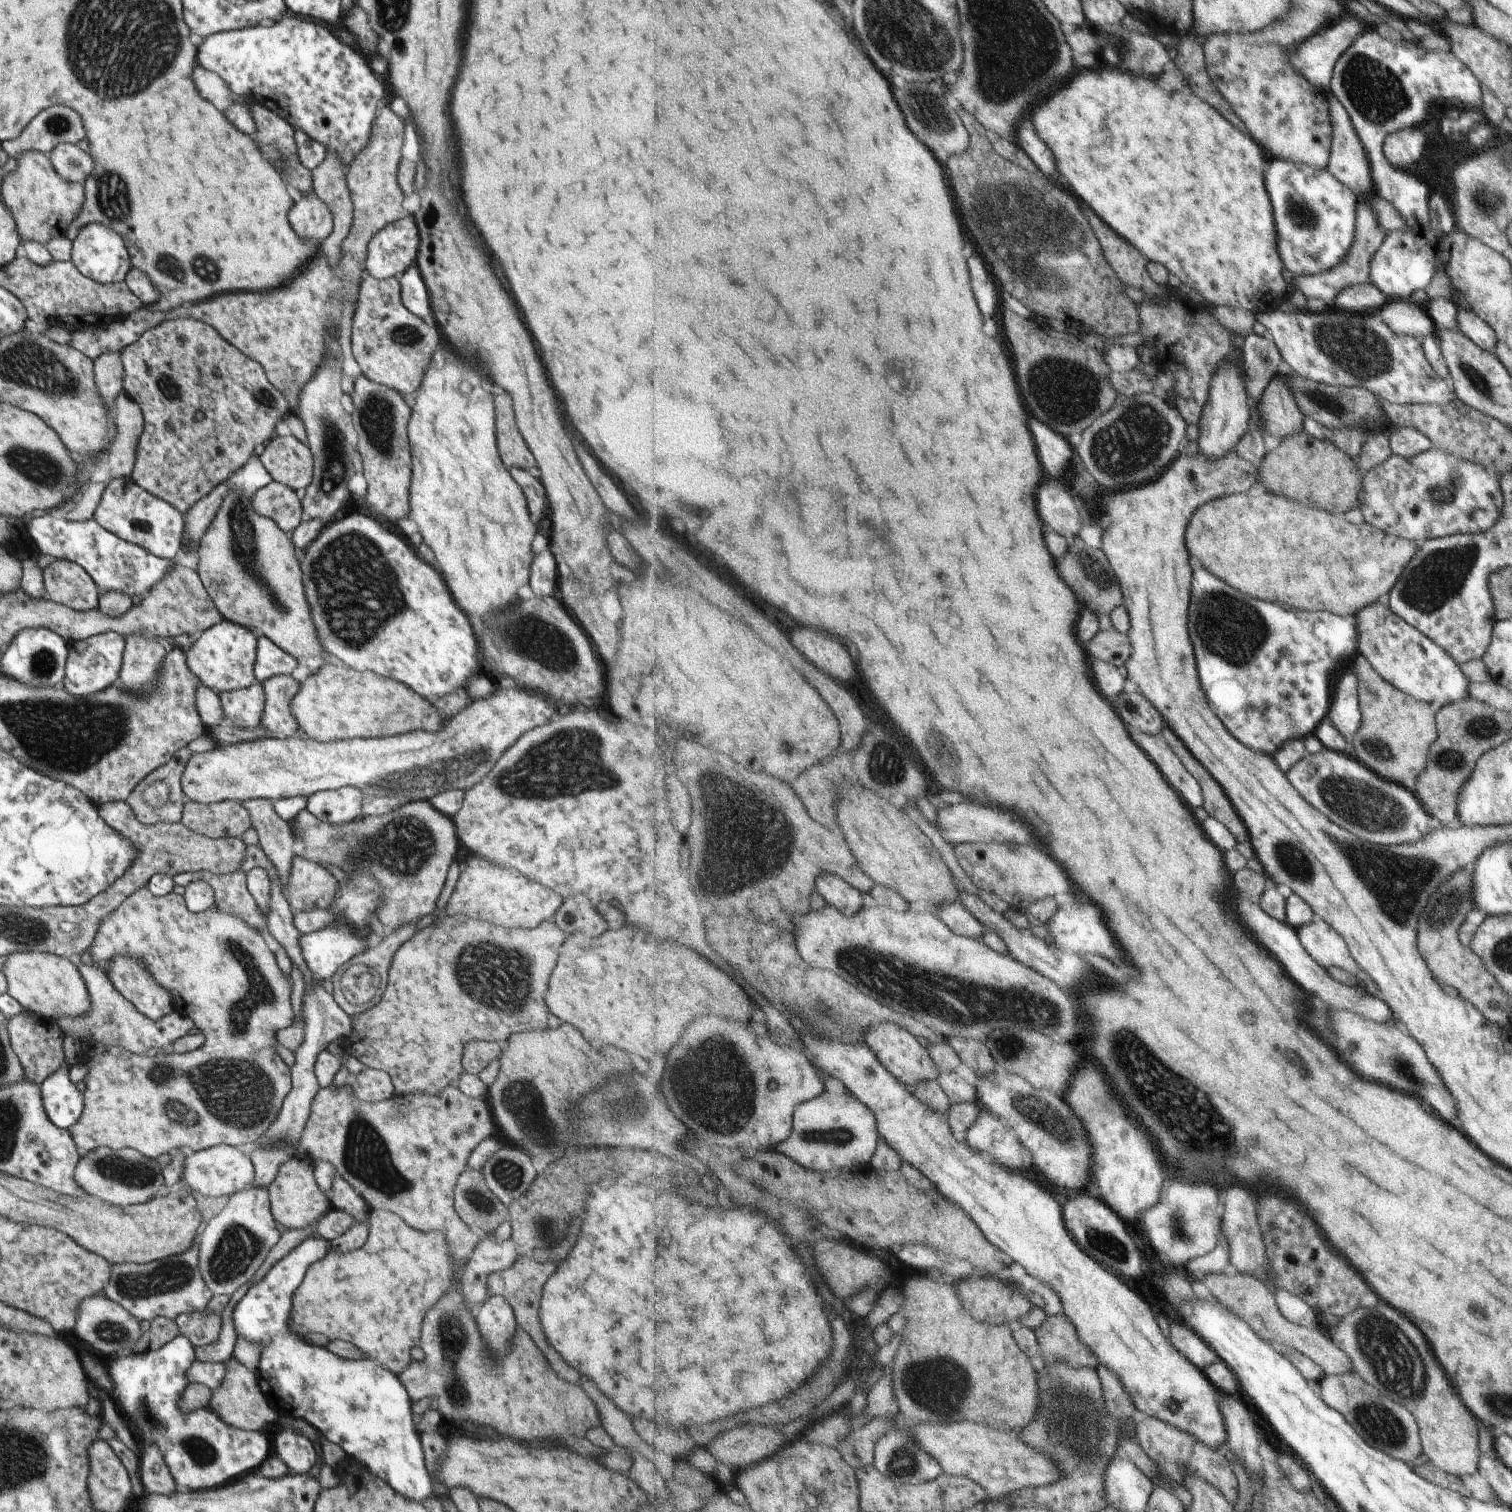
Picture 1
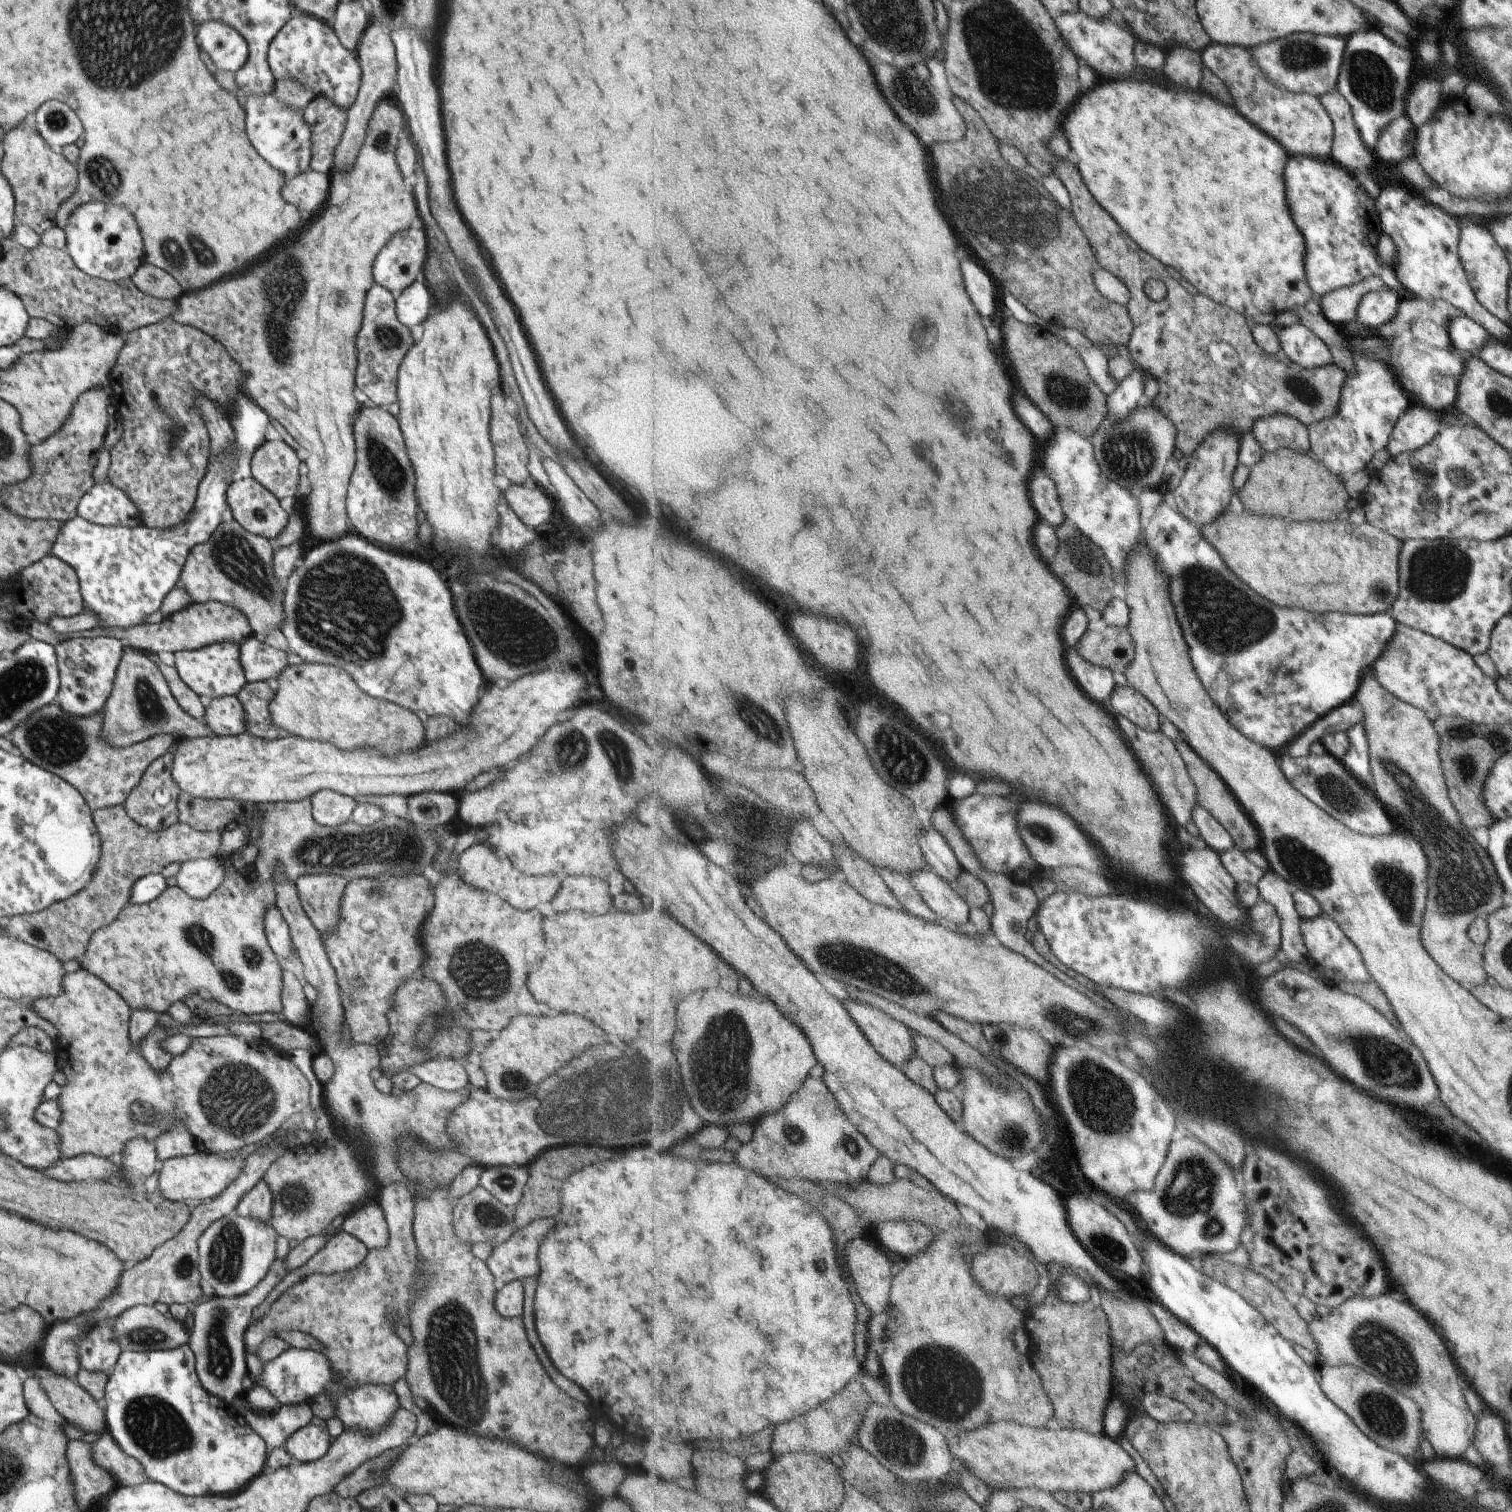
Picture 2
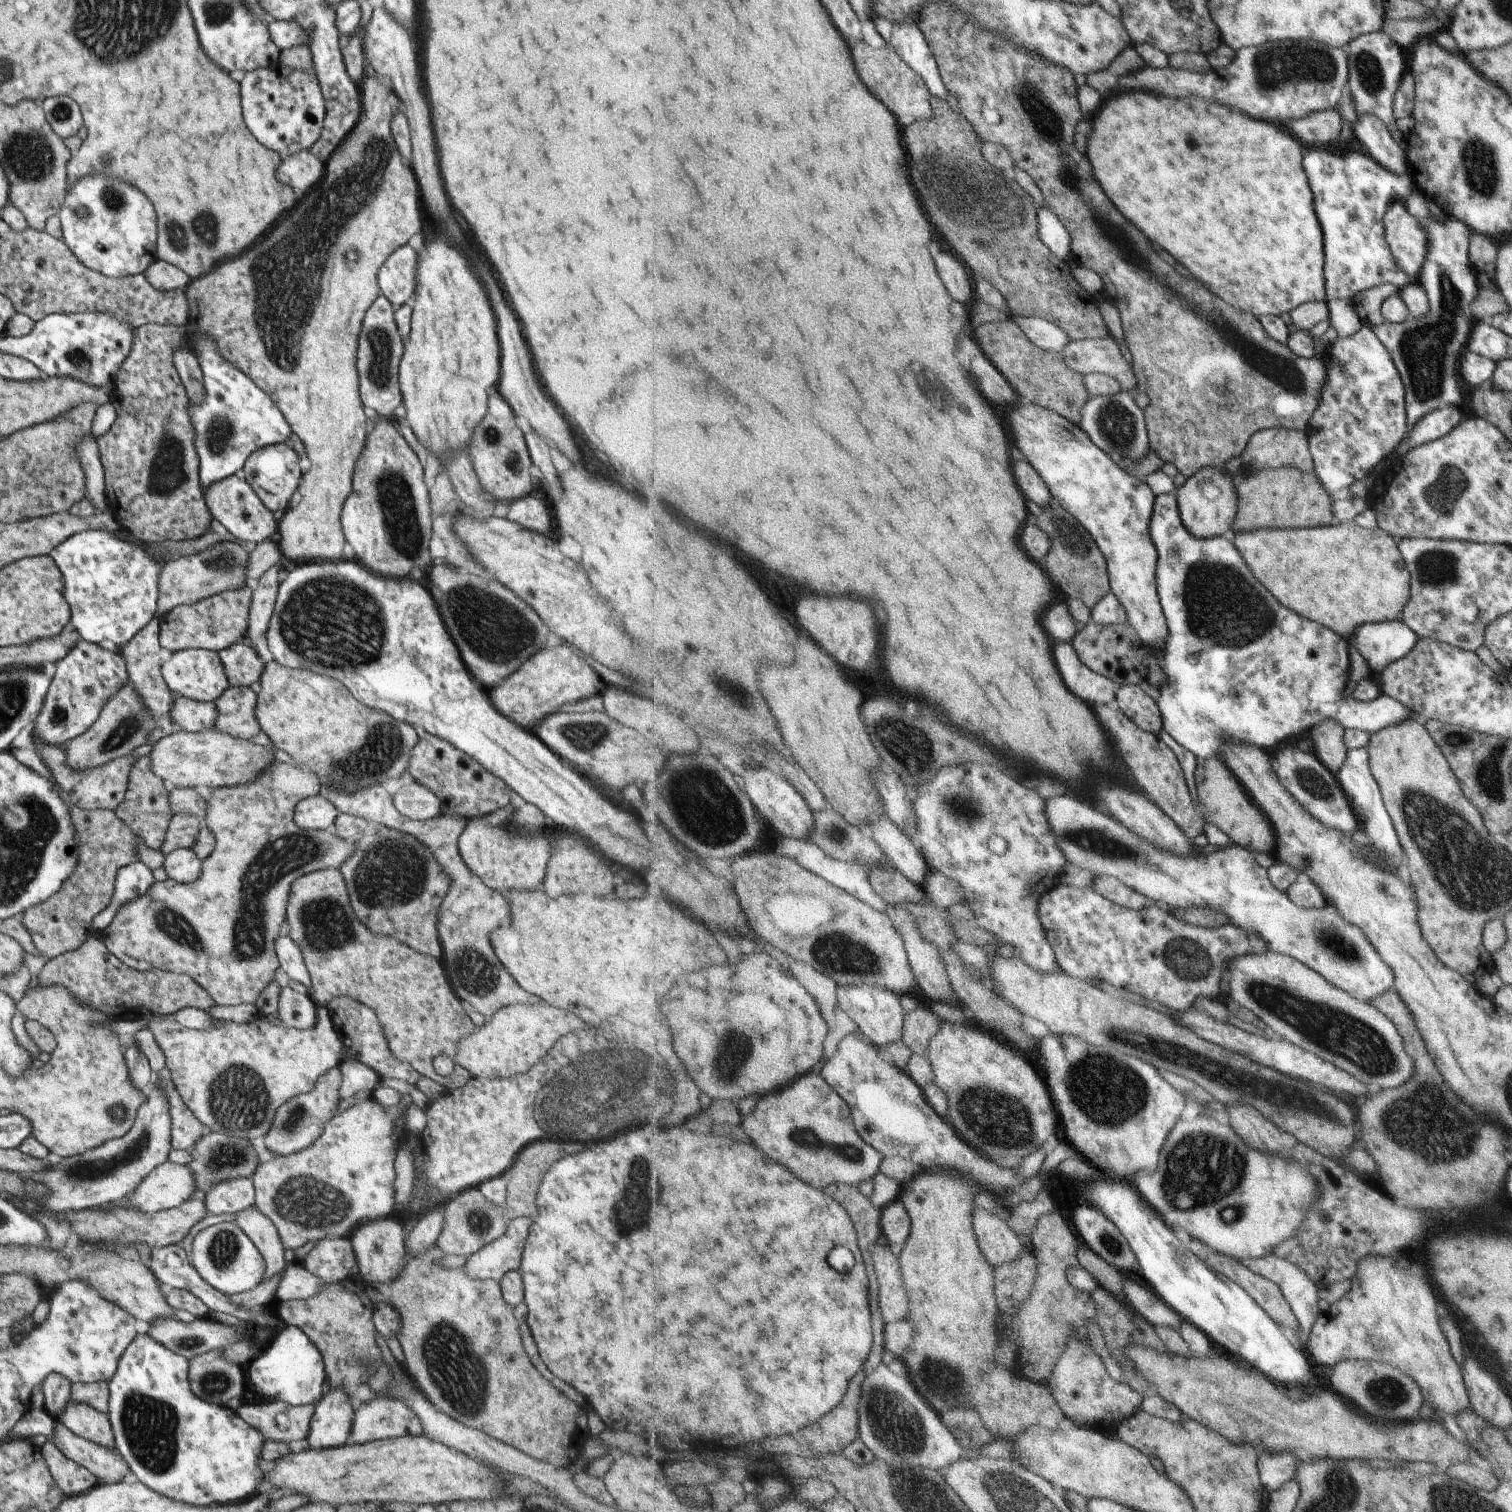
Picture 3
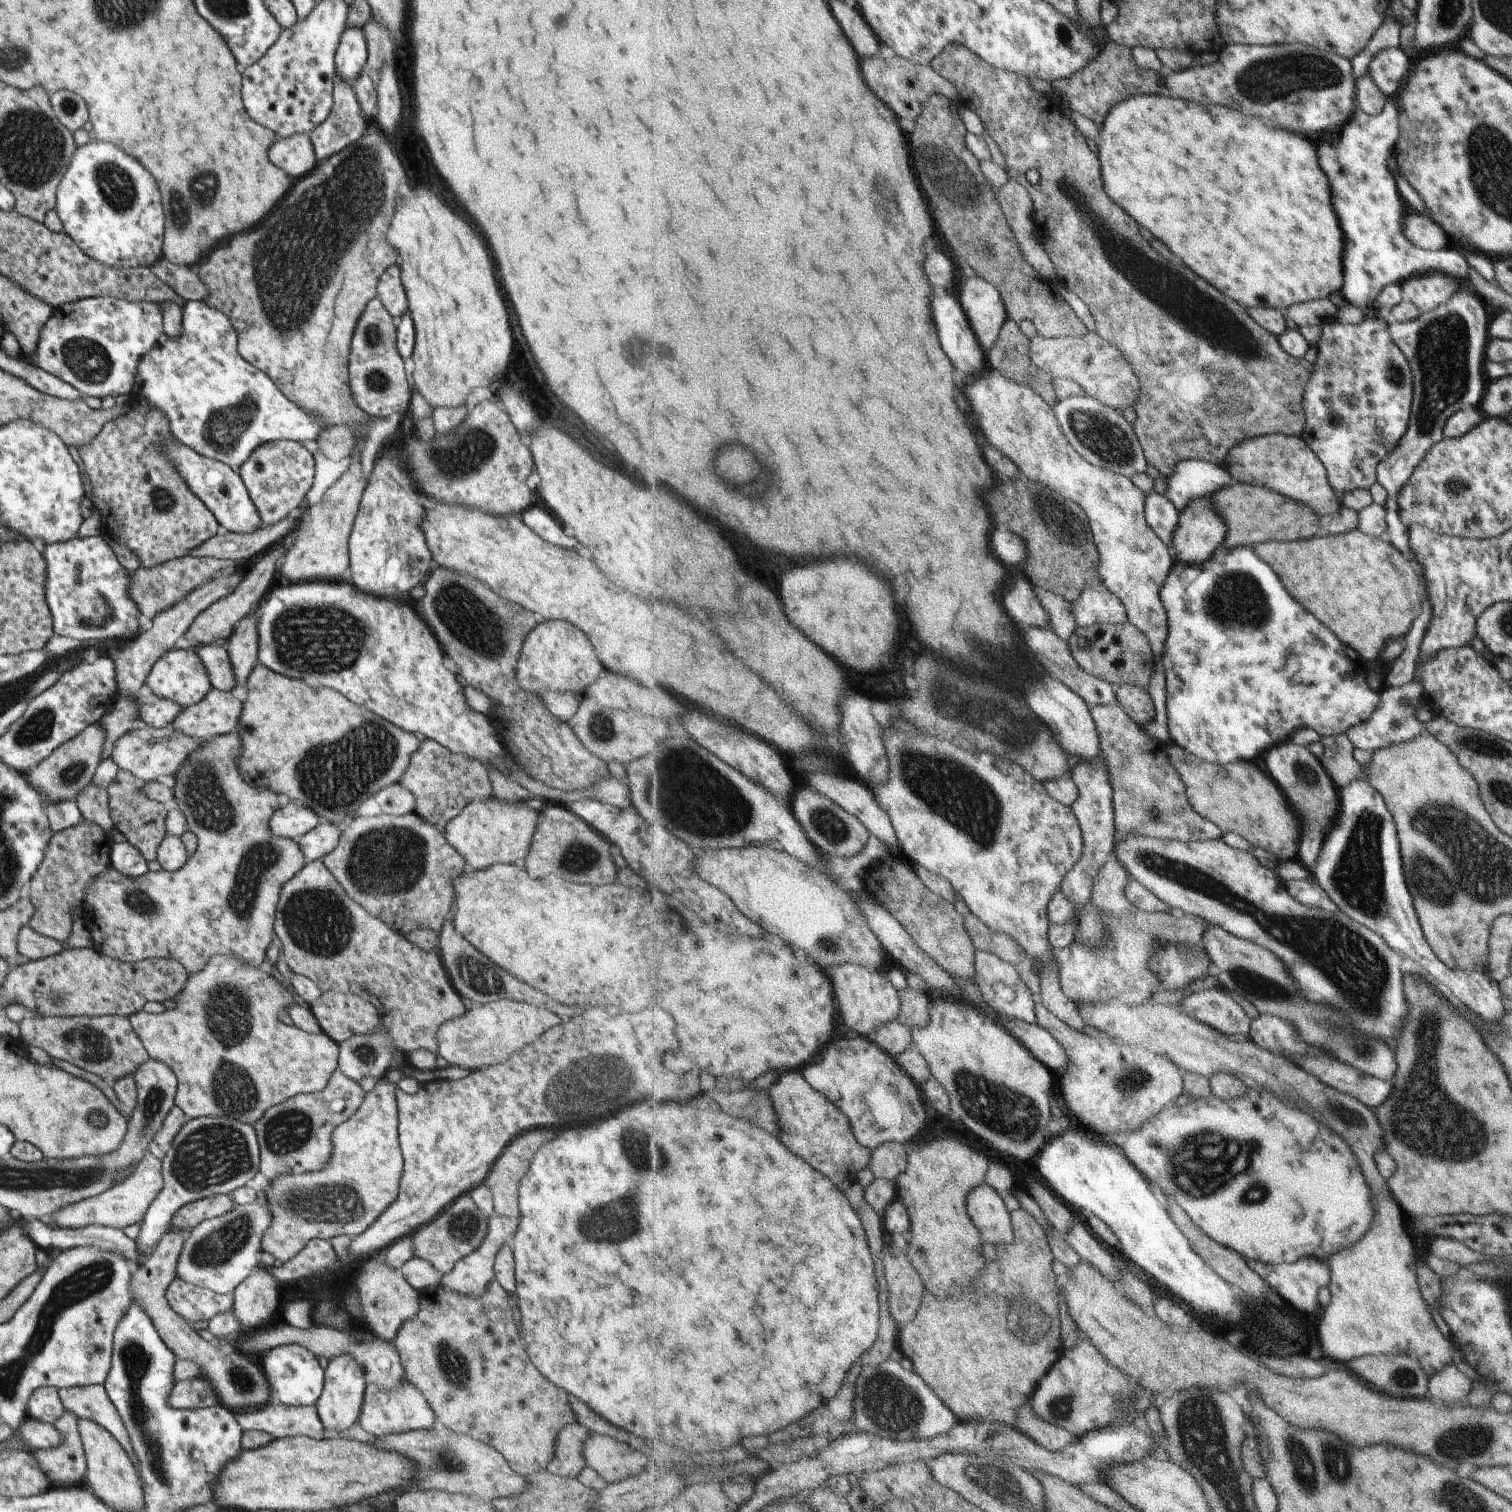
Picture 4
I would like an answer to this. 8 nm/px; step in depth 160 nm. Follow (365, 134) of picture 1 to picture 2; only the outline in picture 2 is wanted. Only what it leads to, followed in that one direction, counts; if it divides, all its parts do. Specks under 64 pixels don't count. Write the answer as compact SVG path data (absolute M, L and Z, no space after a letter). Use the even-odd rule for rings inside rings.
M293 11L278 28L269 41L265 60L274 82L279 78L291 78L311 90L314 98L332 101L344 111L353 104L361 84L361 69L356 55L350 54L339 42L329 24L305 13ZM207 21L195 26L201 40L203 55L220 71L235 72L244 66L248 57L246 40L229 25Z

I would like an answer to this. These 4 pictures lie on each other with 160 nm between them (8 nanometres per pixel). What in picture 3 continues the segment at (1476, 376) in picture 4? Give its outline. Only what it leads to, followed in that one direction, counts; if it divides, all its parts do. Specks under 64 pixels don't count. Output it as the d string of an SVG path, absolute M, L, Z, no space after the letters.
M1415 194L1413 202L1405 202L1403 206L1414 221L1425 228L1426 251L1415 280L1426 292L1428 311L1419 318L1407 318L1400 323L1384 320L1371 329L1395 363L1405 390L1409 390L1405 410L1409 410L1410 429L1424 414L1447 404L1457 404L1461 402L1461 396L1466 395L1456 364L1465 350L1466 338L1474 322L1468 316L1468 306L1477 294L1479 278L1469 266L1468 236L1471 230L1465 224L1445 214L1443 221L1438 222L1429 214L1425 202Z

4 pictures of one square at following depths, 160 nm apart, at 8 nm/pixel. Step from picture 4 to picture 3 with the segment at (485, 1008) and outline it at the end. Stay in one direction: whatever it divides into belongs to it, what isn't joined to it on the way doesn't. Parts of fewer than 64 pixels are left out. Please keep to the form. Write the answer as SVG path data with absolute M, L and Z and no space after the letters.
M547 1004L537 1006L507 1006L485 1019L481 1027L456 1044L453 1060L475 1079L512 1077L525 1074L539 1063L548 1050L563 1036L575 1030L583 1030L585 1024L571 1012L551 1008Z

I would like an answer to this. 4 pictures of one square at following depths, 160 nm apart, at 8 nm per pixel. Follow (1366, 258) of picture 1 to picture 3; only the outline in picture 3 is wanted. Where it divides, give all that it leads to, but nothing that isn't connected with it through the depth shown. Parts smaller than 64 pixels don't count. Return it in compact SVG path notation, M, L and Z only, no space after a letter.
M1385 283L1361 292L1345 302L1353 309L1353 312L1363 324L1372 328L1372 326L1380 325L1384 321L1380 306L1389 297L1397 294L1398 290L1399 288L1396 286Z

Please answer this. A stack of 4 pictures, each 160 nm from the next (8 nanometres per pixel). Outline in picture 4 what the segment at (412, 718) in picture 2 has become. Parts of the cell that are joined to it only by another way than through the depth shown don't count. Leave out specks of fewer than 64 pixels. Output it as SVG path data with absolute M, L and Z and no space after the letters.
M256 662L252 671L246 680L247 694L245 700L242 701L242 709L238 720L237 736L241 739L241 750L238 751L238 769L242 772L245 780L249 780L251 784L258 787L265 787L270 791L275 791L277 794L285 794L293 802L299 802L302 805L308 806L311 811L317 813L321 821L329 821L338 827L343 822L343 818L347 814L355 814L358 806L361 806L367 798L373 796L379 789L393 785L398 782L400 776L405 772L410 761L411 753L417 750L420 743L420 737L413 733L401 730L389 722L385 722L383 718L369 714L369 710L365 710L363 706L353 706L349 700L341 698L341 694L337 694L335 690L329 688L309 688L305 686L301 680L283 676L282 674L270 671L266 666Z

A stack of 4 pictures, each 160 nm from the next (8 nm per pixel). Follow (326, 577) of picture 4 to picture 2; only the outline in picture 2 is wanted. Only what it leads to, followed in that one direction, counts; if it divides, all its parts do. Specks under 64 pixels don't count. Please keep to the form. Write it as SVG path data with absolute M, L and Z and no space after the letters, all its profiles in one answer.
M384 98L381 99L373 109L371 116L366 126L366 133L357 151L356 157L353 161L353 166L350 167L348 173L334 173L329 180L328 195L323 204L323 208L317 212L317 216L311 218L311 230L303 230L295 240L291 240L291 244L285 244L279 252L275 252L269 260L257 264L255 268L251 268L247 274L243 276L235 276L229 280L217 280L211 285L207 285L199 290L193 290L189 293L181 293L175 300L175 310L170 312L166 320L175 321L180 325L189 325L193 328L199 329L201 332L208 334L209 337L214 338L218 344L223 345L226 353L238 364L241 372L244 374L244 382L242 383L242 390L244 394L249 397L253 403L265 411L269 419L276 420L307 452L306 459L303 461L307 473L305 480L309 482L309 492L301 500L300 504L303 506L303 516L306 522L305 538L313 540L314 542L328 541L340 537L343 533L348 532L346 513L346 492L350 481L351 473L353 472L355 451L354 438L352 435L352 424L358 410L362 407L361 404L355 401L353 397L353 387L356 367L356 348L354 347L354 338L360 322L362 319L362 304L364 301L367 289L373 284L372 280L372 262L376 258L377 253L383 248L383 245L388 242L392 234L399 233L402 230L409 228L409 222L415 214L419 214L415 210L415 202L413 202L412 192L405 188L403 178L397 163L395 162L394 152L398 137L405 133L403 126L405 120L402 112L398 107L394 106Z

